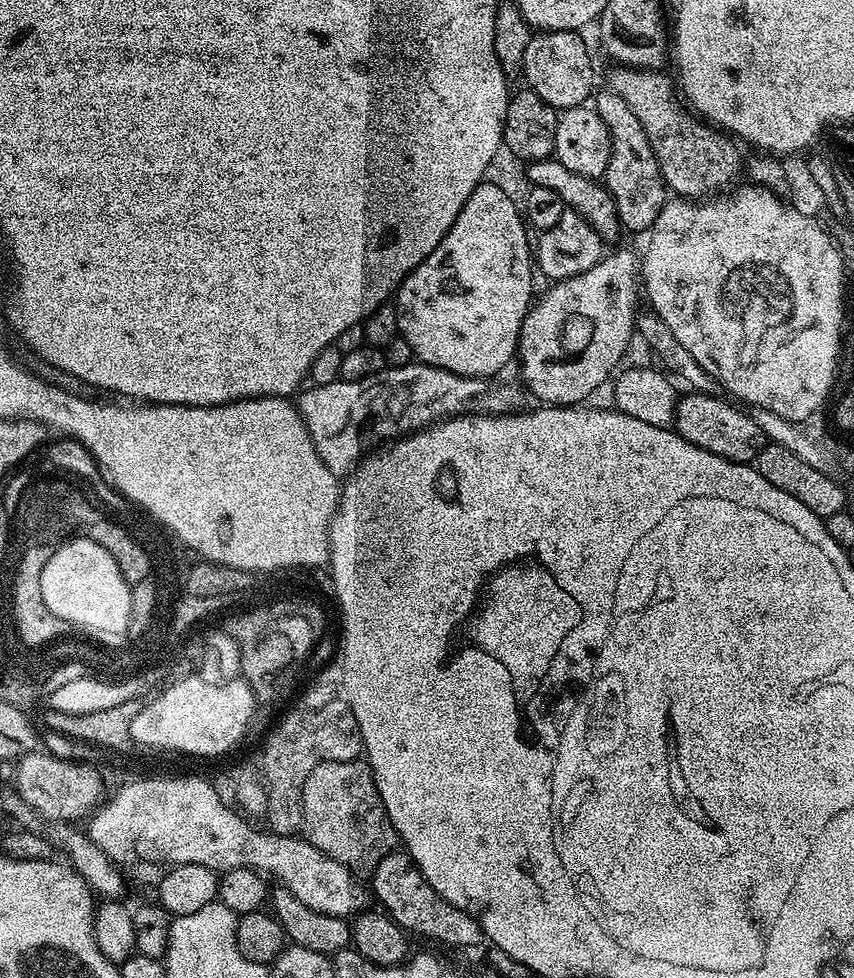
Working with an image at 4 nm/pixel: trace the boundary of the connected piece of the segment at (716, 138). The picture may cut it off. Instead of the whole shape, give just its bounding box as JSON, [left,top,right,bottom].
[607,66,742,200]

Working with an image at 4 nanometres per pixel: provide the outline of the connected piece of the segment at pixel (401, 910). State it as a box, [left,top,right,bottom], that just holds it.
[370,851,485,948]

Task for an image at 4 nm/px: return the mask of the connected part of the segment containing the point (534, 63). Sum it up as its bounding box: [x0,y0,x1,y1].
[523,31,596,110]

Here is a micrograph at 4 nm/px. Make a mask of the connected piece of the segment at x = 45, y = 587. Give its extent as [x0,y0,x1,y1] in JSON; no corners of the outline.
[41,540,130,634]

